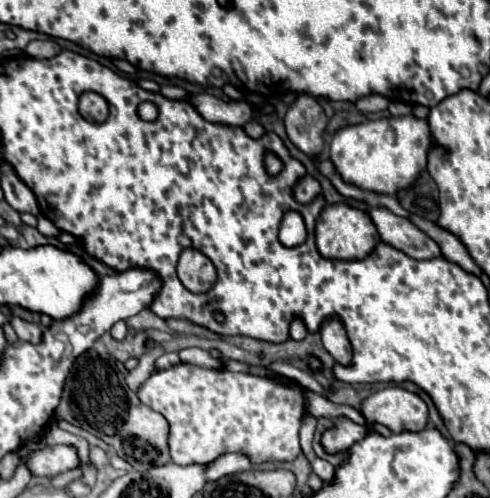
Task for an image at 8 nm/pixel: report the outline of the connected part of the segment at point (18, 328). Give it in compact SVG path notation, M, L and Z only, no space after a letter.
M10 317L10 319L12 319L10 325L12 325L14 331L18 333L20 341L28 341L28 343L34 343L34 345L42 341L42 329L40 329L38 325L34 325L34 323L26 323L26 321L18 319L18 317Z

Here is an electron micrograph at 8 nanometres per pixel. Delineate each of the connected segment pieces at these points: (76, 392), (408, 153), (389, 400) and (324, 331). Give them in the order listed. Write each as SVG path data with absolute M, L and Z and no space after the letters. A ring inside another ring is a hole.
M100 345L76 359L66 379L64 393L56 411L58 419L66 419L72 425L78 425L106 441L134 469L172 463L172 457L168 453L166 417L138 401L136 393L130 391L124 379L120 377L120 367L116 359L108 353L102 353Z
M414 115L382 117L338 129L330 143L330 161L344 183L364 191L394 195L396 191L408 189L412 183L416 183L416 179L420 179L432 147L434 137L426 119L418 119Z
M402 387L376 391L362 403L362 413L370 425L382 423L394 433L404 429L422 431L428 425L428 405Z
M330 317L322 323L320 327L322 343L324 349L340 363L340 365L350 365L352 361L352 345L346 337L346 329L338 317Z

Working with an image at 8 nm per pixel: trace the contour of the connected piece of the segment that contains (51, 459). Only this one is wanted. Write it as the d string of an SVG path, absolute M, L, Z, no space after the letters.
M48 445L26 457L26 467L36 477L54 477L80 465L78 453L70 445Z

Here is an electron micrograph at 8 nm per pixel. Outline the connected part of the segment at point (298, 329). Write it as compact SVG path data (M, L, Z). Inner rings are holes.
M294 317L294 319L292 319L292 323L290 323L290 337L300 341L300 339L304 339L304 337L306 337L306 333L308 333L308 331L306 331L304 321L302 321L300 317Z

